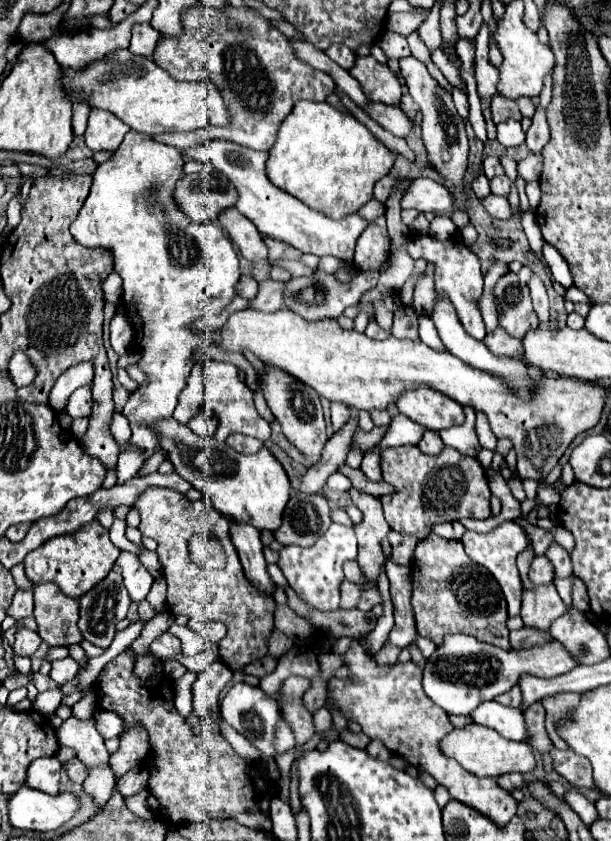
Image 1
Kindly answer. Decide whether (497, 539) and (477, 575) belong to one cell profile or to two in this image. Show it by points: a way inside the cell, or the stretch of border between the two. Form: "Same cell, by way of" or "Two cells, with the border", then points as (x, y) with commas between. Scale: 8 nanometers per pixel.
Two cells, with the border (460, 540), (464, 545), (466, 554), (473, 561), (480, 564), (480, 566), (487, 568), (497, 580), (507, 602), (509, 617)

